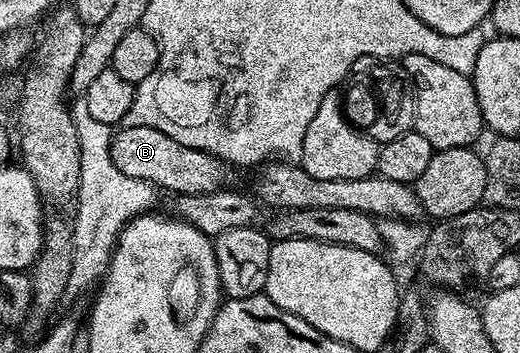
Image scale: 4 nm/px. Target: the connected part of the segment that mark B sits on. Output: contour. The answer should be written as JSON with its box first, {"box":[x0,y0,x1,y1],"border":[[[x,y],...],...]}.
{"box":[109,126,230,196],"border":[[[129,126],[126,129],[118,140],[116,137],[109,145],[111,158],[123,175],[145,179],[158,189],[166,188],[177,196],[219,192],[226,187],[225,179],[228,178],[230,169],[224,160],[198,148],[183,146],[175,142],[175,138],[163,134],[163,130],[140,126]]]}

